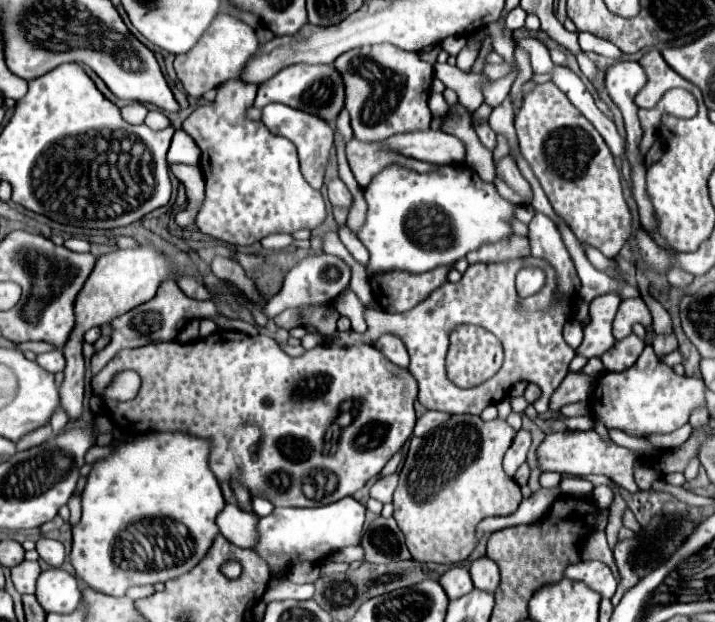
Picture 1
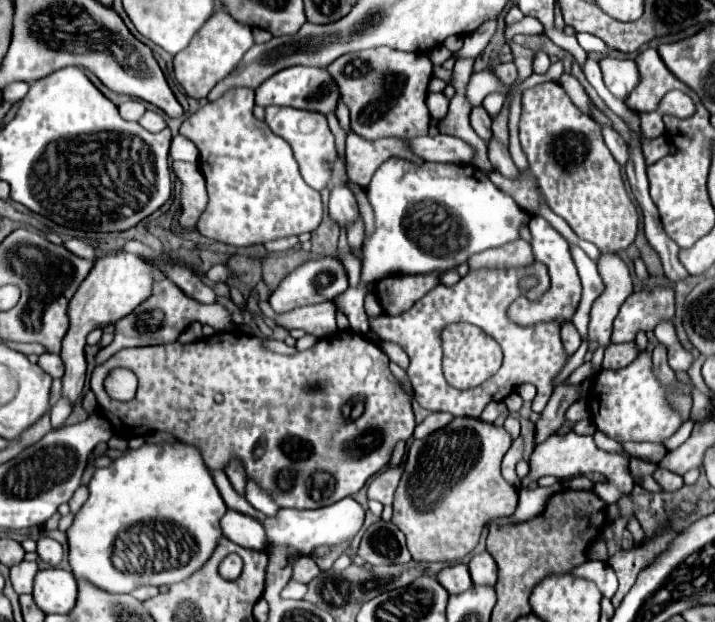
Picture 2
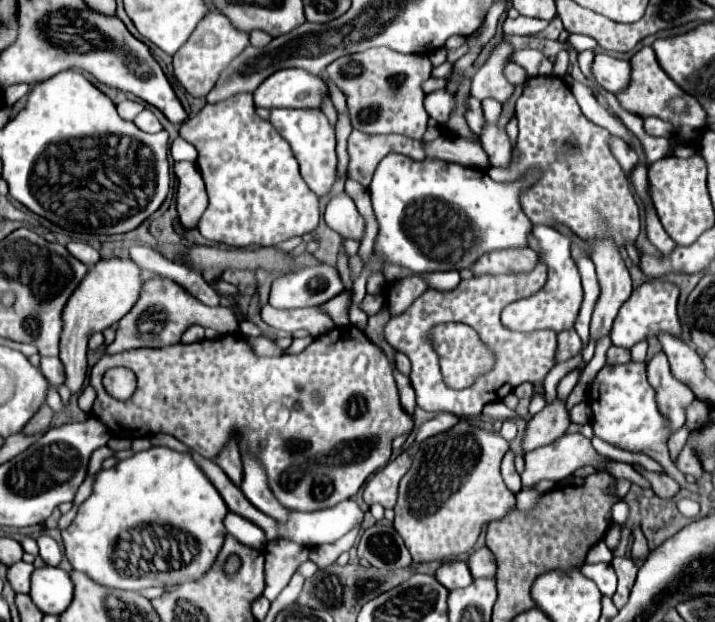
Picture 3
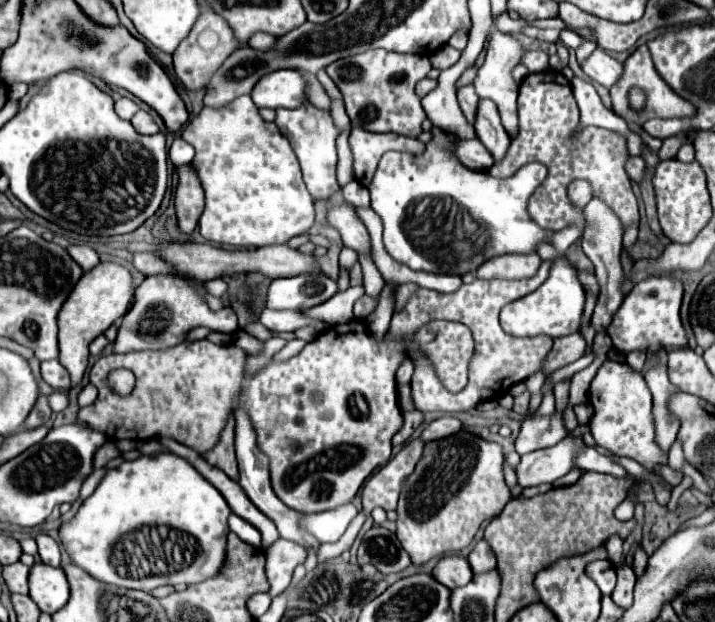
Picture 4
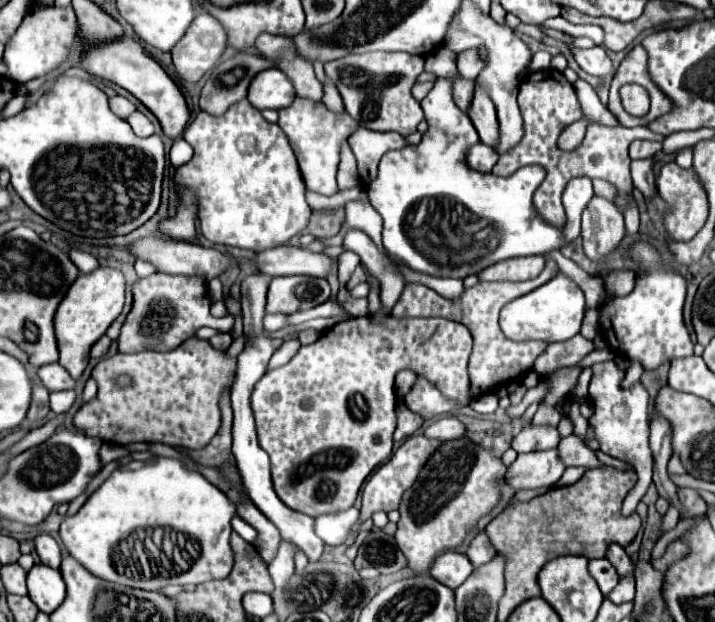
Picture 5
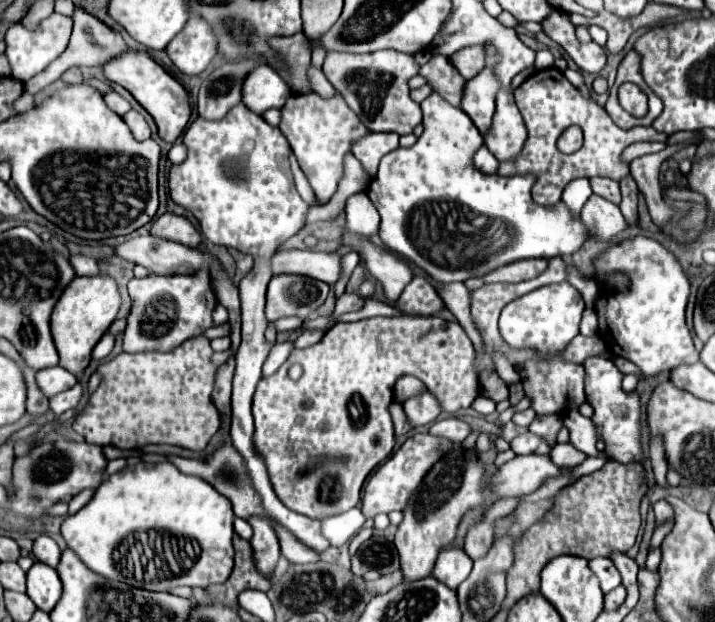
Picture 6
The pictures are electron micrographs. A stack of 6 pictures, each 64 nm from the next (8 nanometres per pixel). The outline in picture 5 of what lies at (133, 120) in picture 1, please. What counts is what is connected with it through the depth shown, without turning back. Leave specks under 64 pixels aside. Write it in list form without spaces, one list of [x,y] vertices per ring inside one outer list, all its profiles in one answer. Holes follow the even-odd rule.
[[[114,96],[114,98],[110,98],[110,108],[112,108],[112,112],[114,112],[116,116],[120,116],[120,118],[124,118],[124,120],[136,110],[136,106],[134,106],[128,98],[124,98],[124,96]]]

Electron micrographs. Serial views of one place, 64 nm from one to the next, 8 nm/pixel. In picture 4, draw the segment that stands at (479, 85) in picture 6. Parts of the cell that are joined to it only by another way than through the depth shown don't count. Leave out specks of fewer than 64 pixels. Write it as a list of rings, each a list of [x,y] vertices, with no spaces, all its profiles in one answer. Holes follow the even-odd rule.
[[[480,100],[478,104],[478,126],[476,136],[486,146],[486,150],[492,154],[494,162],[500,162],[506,156],[506,150],[510,146],[510,136],[504,130],[500,122],[498,106],[492,100]]]

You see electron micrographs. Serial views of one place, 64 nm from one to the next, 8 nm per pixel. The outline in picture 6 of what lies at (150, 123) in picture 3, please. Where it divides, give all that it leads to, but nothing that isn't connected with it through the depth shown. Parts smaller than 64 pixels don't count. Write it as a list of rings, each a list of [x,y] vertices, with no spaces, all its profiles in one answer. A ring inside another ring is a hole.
[[[130,110],[130,112],[124,116],[124,122],[130,126],[134,138],[138,138],[138,140],[150,138],[150,126],[146,124],[146,120],[144,120],[144,116],[142,116],[140,112]]]

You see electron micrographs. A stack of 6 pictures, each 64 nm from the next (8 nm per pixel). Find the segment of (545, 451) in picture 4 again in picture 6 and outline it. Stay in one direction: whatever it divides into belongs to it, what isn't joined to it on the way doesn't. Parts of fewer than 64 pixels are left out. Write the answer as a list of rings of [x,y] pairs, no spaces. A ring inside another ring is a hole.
[[[528,454],[516,456],[496,470],[492,476],[492,490],[500,498],[508,496],[524,496],[538,490],[548,478],[556,478],[560,474],[560,466],[552,462],[548,454]]]

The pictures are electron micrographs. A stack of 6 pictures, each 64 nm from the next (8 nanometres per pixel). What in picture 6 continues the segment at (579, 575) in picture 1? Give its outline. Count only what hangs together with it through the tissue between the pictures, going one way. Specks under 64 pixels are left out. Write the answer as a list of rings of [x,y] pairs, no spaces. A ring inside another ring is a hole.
[[[594,558],[594,560],[590,560],[590,570],[598,576],[600,588],[602,588],[604,594],[614,590],[620,584],[620,574],[618,574],[618,570],[612,564],[610,558]]]

